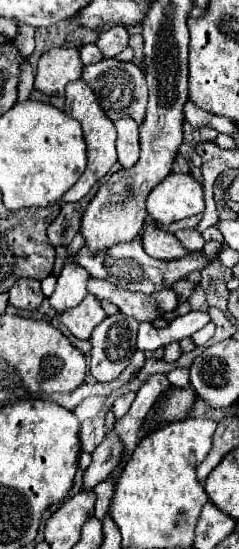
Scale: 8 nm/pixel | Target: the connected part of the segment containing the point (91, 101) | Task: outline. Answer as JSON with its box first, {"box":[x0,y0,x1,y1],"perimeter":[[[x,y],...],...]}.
{"box":[62,79,118,203],"perimeter":[[[80,79],[76,83],[70,83],[66,89],[66,105],[64,105],[64,113],[72,119],[76,119],[82,125],[82,133],[84,133],[84,141],[88,147],[88,165],[86,165],[86,173],[76,181],[76,185],[72,189],[68,189],[68,193],[64,193],[62,203],[72,203],[72,201],[80,201],[90,189],[92,185],[104,177],[110,167],[118,161],[116,157],[116,129],[114,123],[106,117],[106,113],[100,109],[96,95],[92,93],[92,89]]]}

